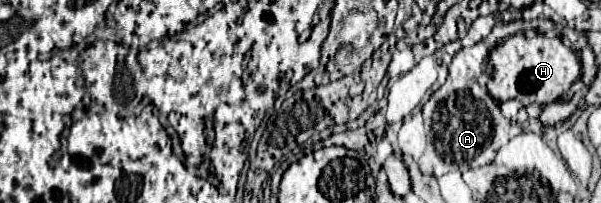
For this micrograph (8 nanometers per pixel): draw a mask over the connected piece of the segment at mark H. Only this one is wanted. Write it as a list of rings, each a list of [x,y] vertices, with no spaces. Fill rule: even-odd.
[[[545,33],[535,35],[511,35],[501,41],[491,53],[487,65],[491,67],[491,75],[487,81],[487,89],[497,101],[515,99],[525,107],[529,103],[549,105],[561,99],[571,83],[581,77],[581,65],[573,49],[565,47],[559,37],[547,37]]]

